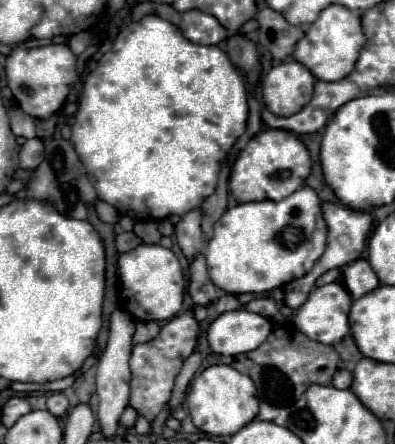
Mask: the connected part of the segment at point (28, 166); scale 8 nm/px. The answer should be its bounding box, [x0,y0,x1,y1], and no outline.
[19,138,43,170]

